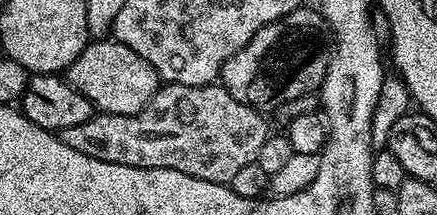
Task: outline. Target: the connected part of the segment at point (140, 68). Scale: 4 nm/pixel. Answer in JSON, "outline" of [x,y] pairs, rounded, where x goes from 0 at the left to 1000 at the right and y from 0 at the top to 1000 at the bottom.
{"outline":[[[211,186],[151,330],[156,381],[231,530],[297,540],[325,521],[357,442],[371,367],[325,260],[268,186]]]}

